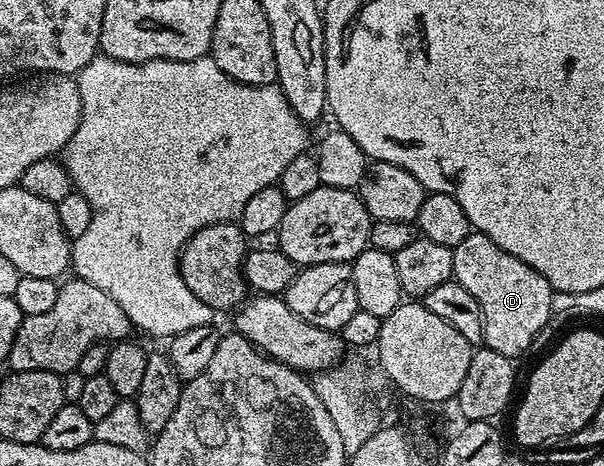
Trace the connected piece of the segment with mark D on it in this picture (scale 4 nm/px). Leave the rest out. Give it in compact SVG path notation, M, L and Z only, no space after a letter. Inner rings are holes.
M472 230L465 238L465 242L461 242L454 248L452 270L455 281L461 286L465 286L465 290L469 290L469 294L473 294L473 298L477 298L477 306L481 306L483 315L483 344L497 350L497 354L518 358L534 342L535 335L547 323L552 323L550 296L553 289L551 284L545 282L545 278L541 278L541 274L537 274L537 270L533 270L528 264L521 262L521 258L501 250L501 246L497 246L483 233Z

